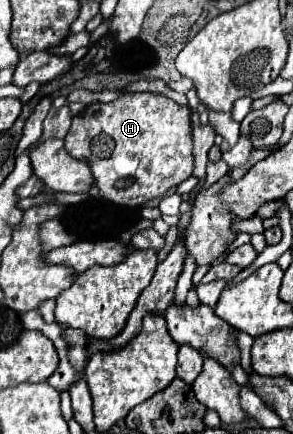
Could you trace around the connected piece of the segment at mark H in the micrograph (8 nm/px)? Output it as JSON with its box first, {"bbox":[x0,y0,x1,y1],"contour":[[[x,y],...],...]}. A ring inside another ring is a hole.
{"bbox":[64,92,194,208],"contour":[[[158,92],[120,94],[114,102],[86,106],[78,116],[74,116],[74,122],[64,140],[66,150],[74,158],[86,160],[90,164],[100,194],[116,206],[136,208],[148,200],[162,198],[170,188],[190,178],[194,170],[190,108],[180,106],[172,98]]]}

